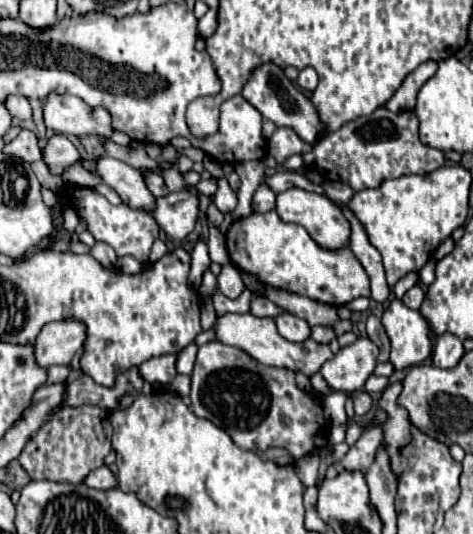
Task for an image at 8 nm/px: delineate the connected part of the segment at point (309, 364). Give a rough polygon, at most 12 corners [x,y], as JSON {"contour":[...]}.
{"contour":[[224,314],[218,342],[260,364],[306,376],[334,356],[310,338],[292,344],[272,318]]}

